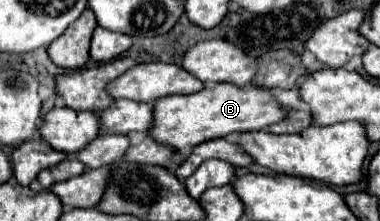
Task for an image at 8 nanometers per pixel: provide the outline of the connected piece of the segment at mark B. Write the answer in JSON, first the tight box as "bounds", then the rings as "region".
{"bounds":[149,83,285,151],"region":[[[221,83],[205,87],[193,95],[171,95],[157,99],[153,103],[153,125],[149,135],[163,145],[169,145],[175,151],[185,147],[195,147],[209,139],[219,139],[231,133],[257,131],[265,129],[285,117],[283,105],[279,105],[267,89],[261,87],[235,87],[231,83]]]}

